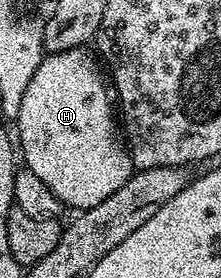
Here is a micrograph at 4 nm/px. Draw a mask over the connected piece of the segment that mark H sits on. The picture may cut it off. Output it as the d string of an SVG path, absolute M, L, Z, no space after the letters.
M78 47L65 53L44 54L36 73L26 86L17 118L17 143L22 151L22 162L33 173L37 173L37 177L41 177L45 185L49 185L53 197L57 197L64 208L75 207L76 212L101 205L101 201L105 201L105 197L110 197L112 193L117 193L117 189L121 189L121 185L125 185L125 181L129 181L133 173L131 152L125 146L125 139L117 122L117 107L113 102L108 80L101 70L100 60L89 52L90 50Z

